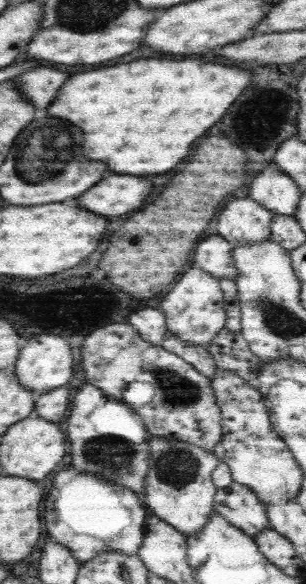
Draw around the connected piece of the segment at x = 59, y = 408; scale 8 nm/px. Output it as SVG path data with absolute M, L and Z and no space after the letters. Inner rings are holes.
M68 385L58 386L47 392L33 393L33 414L57 425L61 416L65 416L69 404L67 396L69 396Z

